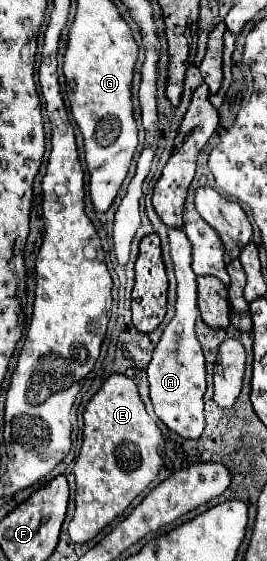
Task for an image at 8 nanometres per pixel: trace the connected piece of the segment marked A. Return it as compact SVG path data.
M179 229L169 231L171 257L177 277L177 313L165 327L161 341L153 351L153 359L147 365L149 393L155 415L177 435L185 439L199 439L205 427L203 417L203 395L205 395L205 357L195 335L197 309L197 275L191 269L191 243Z

